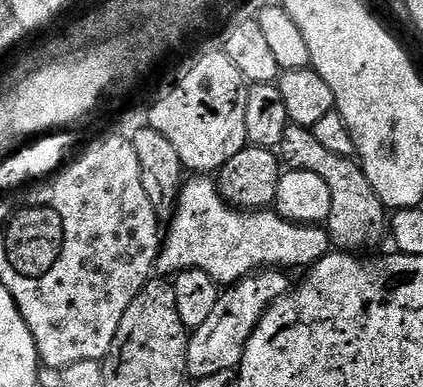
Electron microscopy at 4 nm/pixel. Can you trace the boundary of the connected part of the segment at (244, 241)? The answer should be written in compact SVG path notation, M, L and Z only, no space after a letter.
M207 175L192 176L184 184L179 199L175 202L175 212L171 214L169 224L171 226L168 229L166 226L165 236L161 241L158 272L163 275L174 275L186 269L200 269L223 287L233 285L242 277L250 277L265 269L289 271L297 265L310 267L333 249L331 236L323 225L298 225L274 211L236 209L223 200L219 194L218 184Z

